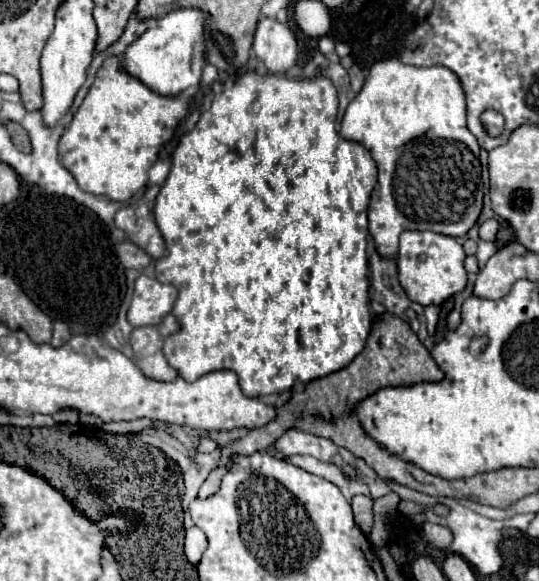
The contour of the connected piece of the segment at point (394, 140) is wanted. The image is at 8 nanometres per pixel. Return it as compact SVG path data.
M398 57L382 59L362 85L362 91L348 105L340 135L344 139L364 145L378 167L378 185L370 195L368 231L380 255L396 257L398 237L404 229L430 229L434 233L464 237L478 221L482 209L482 181L478 161L478 141L466 127L466 95L462 83L448 67L414 67L402 63Z

